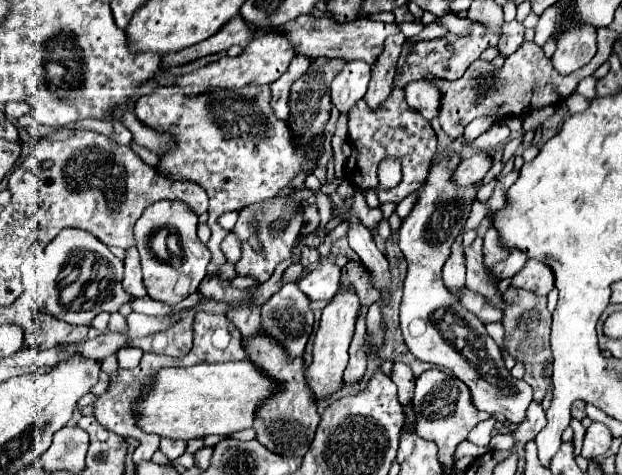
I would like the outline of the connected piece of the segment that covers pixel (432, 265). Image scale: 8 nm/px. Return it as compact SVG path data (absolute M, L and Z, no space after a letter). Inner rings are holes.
M460 153L448 155L430 167L420 197L406 219L402 219L398 247L408 263L404 295L400 303L400 329L410 353L426 363L446 367L468 385L472 403L478 411L502 413L510 423L522 423L532 401L532 387L510 377L498 345L486 333L484 323L466 311L460 301L444 287L442 267L450 257L450 247L460 235L476 201L476 185L454 187L454 167L462 161Z

